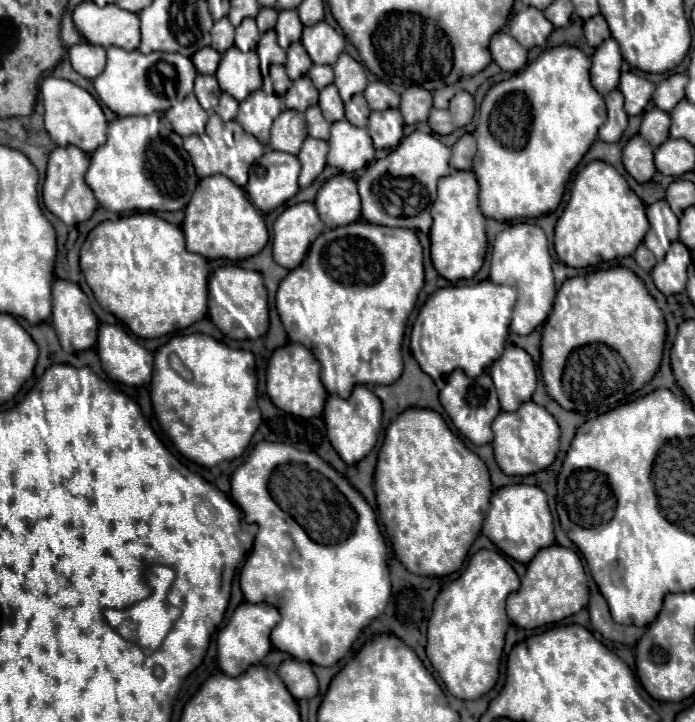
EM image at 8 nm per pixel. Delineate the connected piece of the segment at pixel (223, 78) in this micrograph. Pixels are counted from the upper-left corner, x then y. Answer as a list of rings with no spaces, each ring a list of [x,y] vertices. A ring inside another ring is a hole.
[[[231,46],[221,58],[215,78],[223,92],[231,92],[235,100],[243,102],[251,92],[261,88],[257,52],[239,52],[239,48]]]

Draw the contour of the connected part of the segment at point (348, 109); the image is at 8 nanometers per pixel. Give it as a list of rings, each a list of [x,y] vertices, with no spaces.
[[[363,94],[353,96],[351,102],[345,104],[345,118],[347,118],[353,126],[367,126],[369,112],[371,112],[371,110],[369,110]]]

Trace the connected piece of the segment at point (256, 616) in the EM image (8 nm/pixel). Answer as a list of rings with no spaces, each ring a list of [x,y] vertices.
[[[243,602],[235,608],[233,616],[229,618],[229,622],[225,624],[225,628],[219,630],[217,634],[217,660],[219,660],[219,668],[227,674],[227,676],[241,676],[249,666],[259,664],[269,652],[271,652],[271,640],[269,634],[273,630],[273,626],[281,620],[279,610],[271,604],[251,604],[251,602]]]

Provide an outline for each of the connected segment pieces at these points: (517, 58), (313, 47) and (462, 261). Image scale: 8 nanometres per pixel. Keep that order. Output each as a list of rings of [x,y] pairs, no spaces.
[[[497,32],[491,38],[489,50],[493,60],[499,64],[499,68],[507,72],[517,72],[527,62],[527,50],[511,34],[505,32]]]
[[[325,20],[311,28],[303,28],[301,42],[315,64],[329,64],[329,66],[335,64],[335,60],[345,48],[343,34],[331,28]]]
[[[455,170],[439,180],[439,194],[431,208],[431,216],[433,216],[433,226],[429,232],[431,258],[437,272],[451,282],[461,278],[467,280],[473,278],[485,260],[485,252],[487,252],[485,216],[479,210],[477,192],[479,186],[473,172]]]

